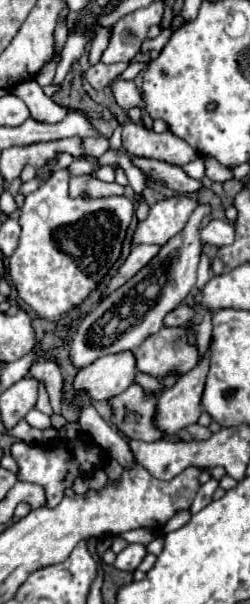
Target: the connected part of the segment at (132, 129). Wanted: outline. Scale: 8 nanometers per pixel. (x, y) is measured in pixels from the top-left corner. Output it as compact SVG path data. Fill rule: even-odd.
M135 122L123 124L123 146L129 154L163 160L169 164L185 164L199 154L185 140L179 140L173 132L157 134L153 130L141 130Z

